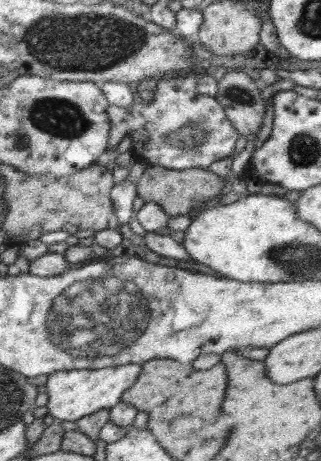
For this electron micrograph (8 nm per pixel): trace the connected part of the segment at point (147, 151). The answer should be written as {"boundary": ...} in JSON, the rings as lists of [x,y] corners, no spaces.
{"boundary":[[[193,72],[187,73],[187,75],[169,75],[163,76],[158,79],[157,82],[157,90],[153,98],[150,101],[141,100],[138,103],[134,103],[129,107],[119,107],[116,105],[112,105],[110,107],[110,115],[111,122],[113,122],[113,133],[111,133],[110,144],[108,147],[108,151],[111,153],[115,153],[118,145],[121,145],[121,141],[127,137],[127,135],[132,136],[132,145],[133,145],[133,153],[135,155],[135,159],[138,161],[142,161],[147,165],[160,165],[161,167],[166,167],[167,169],[175,169],[175,170],[184,170],[191,168],[203,168],[208,169],[211,163],[215,163],[215,161],[219,161],[219,159],[225,159],[225,157],[229,157],[233,155],[233,151],[236,148],[237,140],[239,139],[240,134],[233,128],[231,122],[226,117],[226,113],[224,112],[223,106],[214,98],[209,97],[208,95],[201,95],[197,91],[197,82],[198,78]]]}

